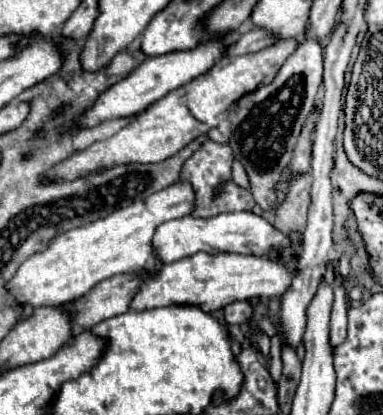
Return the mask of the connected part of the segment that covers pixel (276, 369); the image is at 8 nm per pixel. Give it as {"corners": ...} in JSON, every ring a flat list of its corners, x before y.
{"corners":[[272,336,272,350,270,350,270,374,276,382,280,382,282,374,282,360,280,360,280,338]]}

